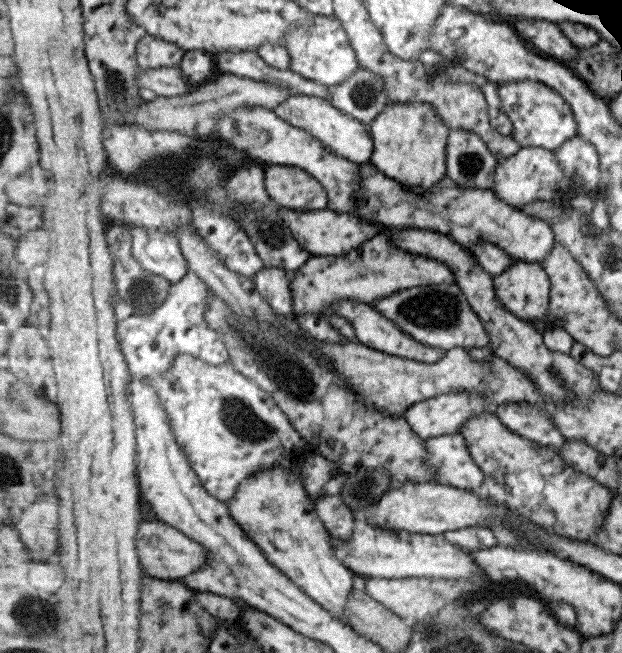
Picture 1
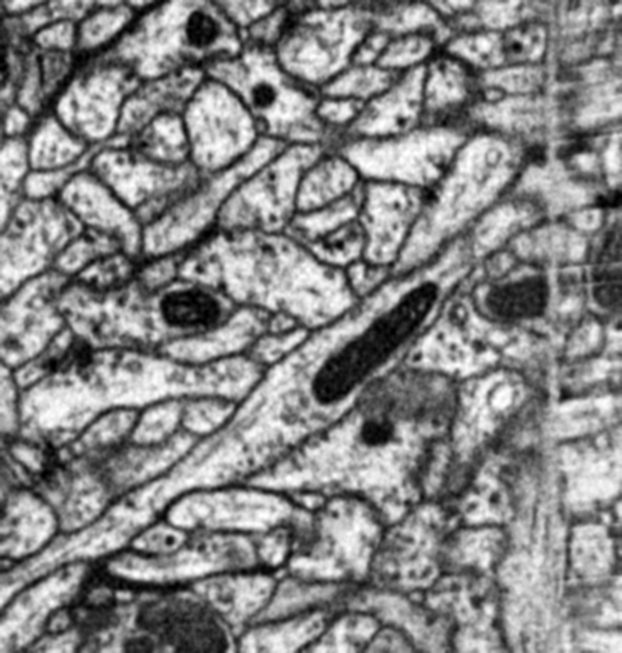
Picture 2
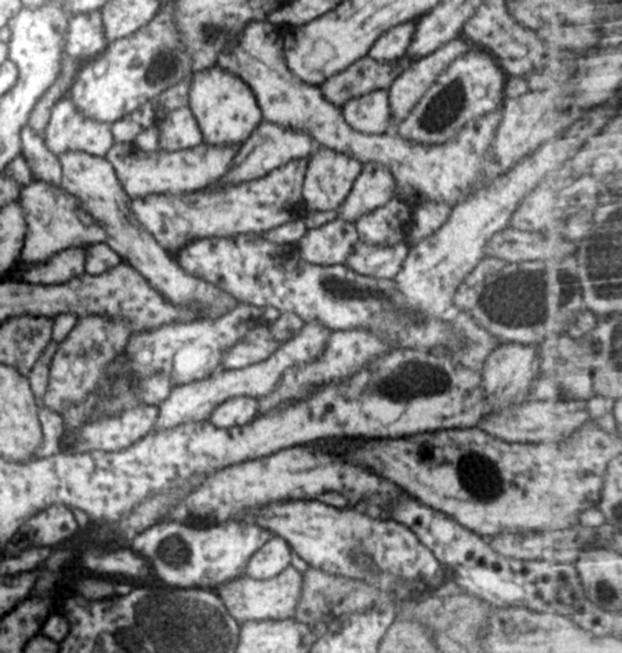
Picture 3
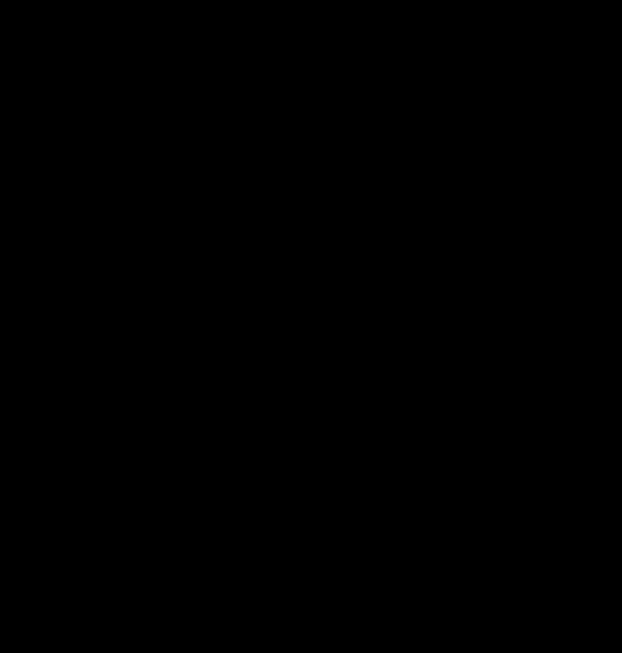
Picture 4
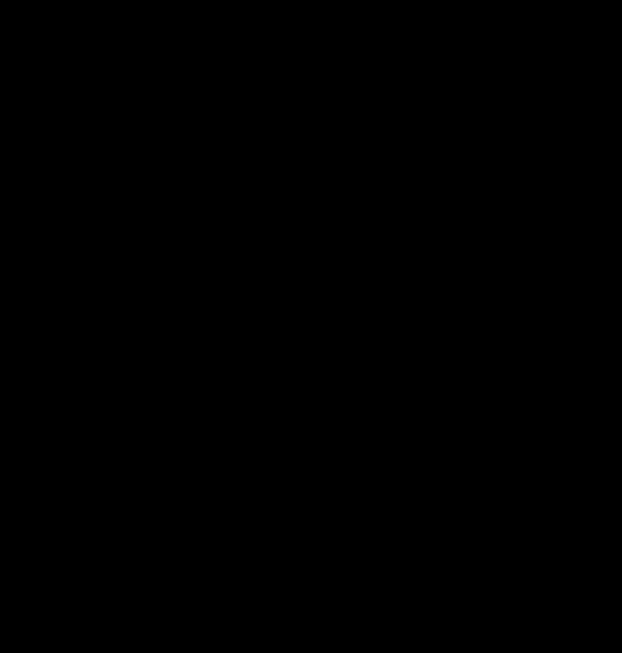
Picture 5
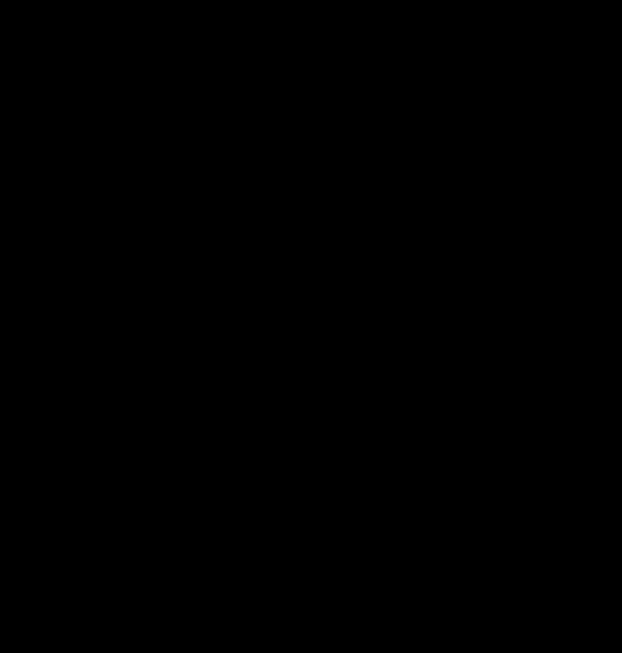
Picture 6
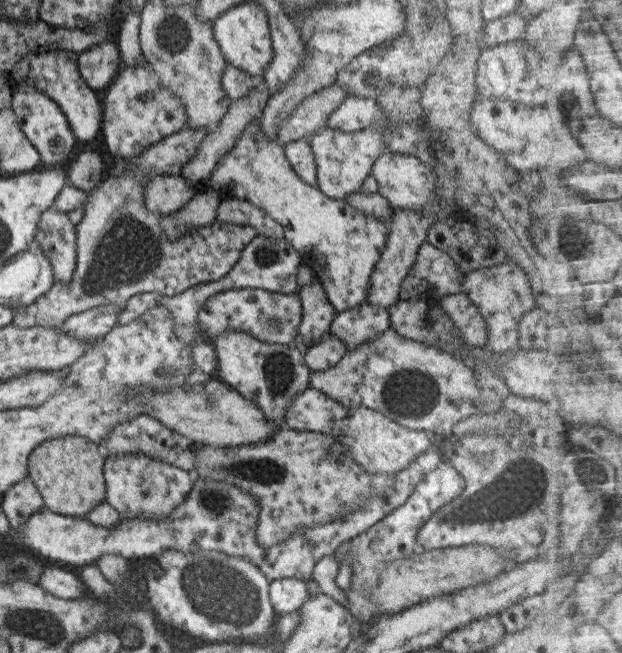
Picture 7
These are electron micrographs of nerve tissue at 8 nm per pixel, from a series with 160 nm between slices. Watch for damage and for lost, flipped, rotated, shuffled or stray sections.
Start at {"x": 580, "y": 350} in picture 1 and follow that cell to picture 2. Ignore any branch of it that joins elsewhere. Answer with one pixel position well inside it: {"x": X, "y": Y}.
{"x": 48, "y": 360}

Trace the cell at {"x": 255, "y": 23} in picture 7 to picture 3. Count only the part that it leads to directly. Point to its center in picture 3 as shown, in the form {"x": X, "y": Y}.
{"x": 223, "y": 106}

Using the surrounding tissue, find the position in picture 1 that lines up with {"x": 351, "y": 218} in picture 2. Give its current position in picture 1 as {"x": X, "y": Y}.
{"x": 270, "y": 218}

